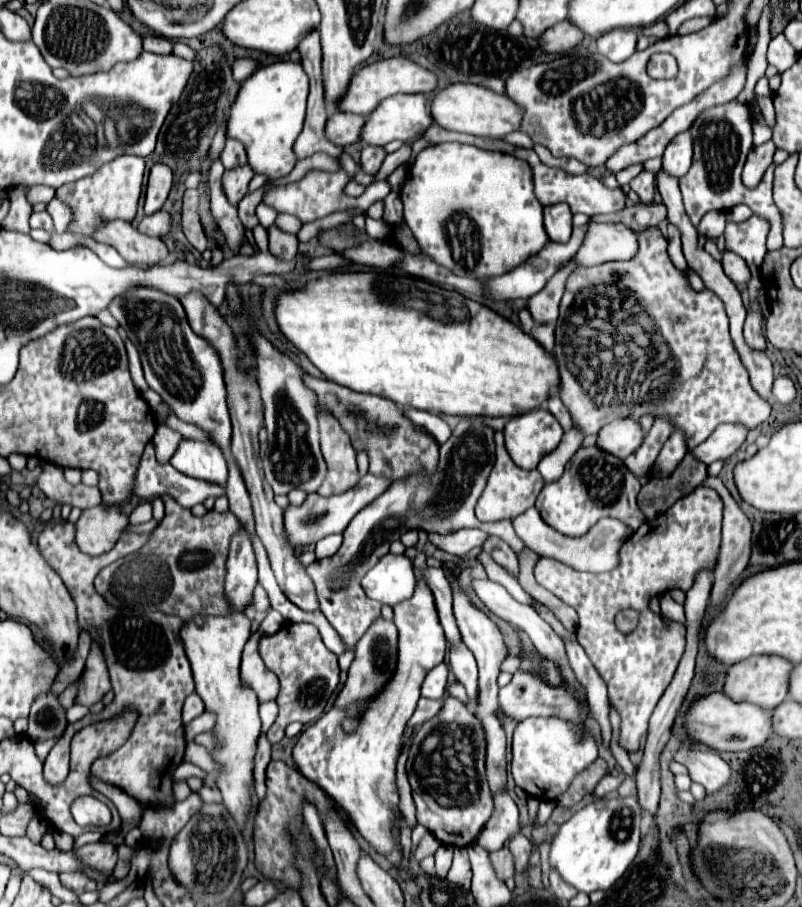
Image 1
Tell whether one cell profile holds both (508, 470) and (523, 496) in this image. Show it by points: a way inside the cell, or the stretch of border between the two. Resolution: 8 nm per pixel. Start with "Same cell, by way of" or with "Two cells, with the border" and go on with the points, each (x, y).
Same cell, by way of (518, 483)

